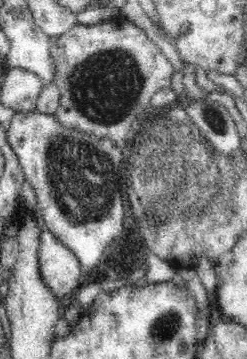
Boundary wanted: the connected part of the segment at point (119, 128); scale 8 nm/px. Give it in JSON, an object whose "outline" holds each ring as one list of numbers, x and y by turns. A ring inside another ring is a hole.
{"outline":[[125,16,99,24,75,24,67,32,51,38,50,45,55,63,54,83,60,90,60,104,54,114,59,126,109,139,122,149,127,147,133,130,149,110,151,96,171,86,174,70,165,53,143,30,129,19,125,20]]}

